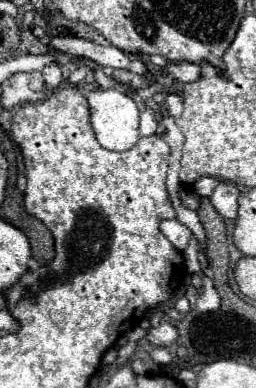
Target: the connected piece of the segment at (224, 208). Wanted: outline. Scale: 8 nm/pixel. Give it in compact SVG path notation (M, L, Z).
M220 182L214 190L214 194L210 196L218 214L222 218L230 218L230 220L236 220L236 216L238 216L238 198L240 198L240 190L232 182Z

